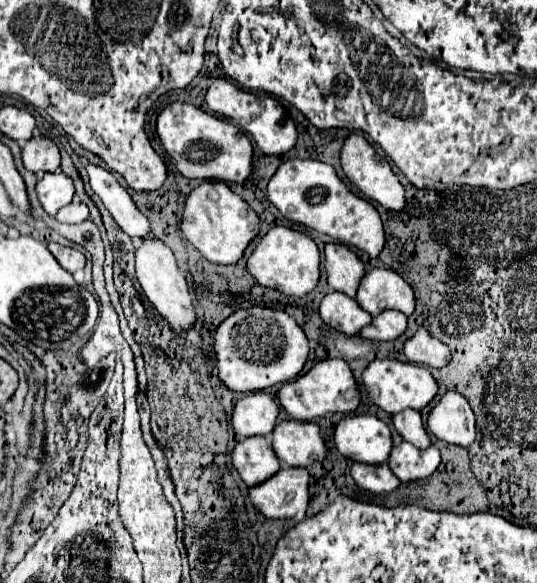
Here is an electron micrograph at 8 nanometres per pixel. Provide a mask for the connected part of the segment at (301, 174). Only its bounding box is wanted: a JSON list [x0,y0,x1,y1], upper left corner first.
[267,159,385,257]

